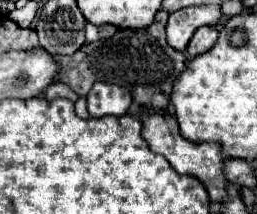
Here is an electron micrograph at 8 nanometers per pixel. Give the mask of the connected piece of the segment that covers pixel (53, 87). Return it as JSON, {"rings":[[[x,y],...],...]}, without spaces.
{"rings":[[[55,81],[55,83],[51,83],[45,91],[43,91],[43,97],[45,99],[57,99],[57,97],[67,97],[67,99],[71,99],[73,103],[77,101],[77,93],[69,87],[69,85],[65,85],[65,83],[61,83],[61,81]]]}

